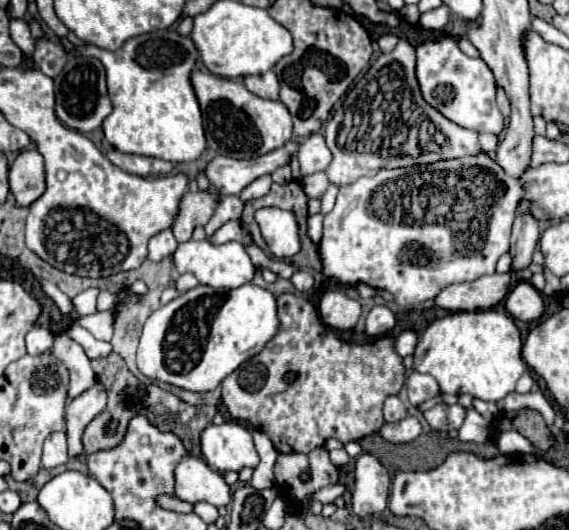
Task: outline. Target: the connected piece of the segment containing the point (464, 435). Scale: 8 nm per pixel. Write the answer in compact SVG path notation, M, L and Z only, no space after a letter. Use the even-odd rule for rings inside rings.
M466 394L458 397L459 404L466 408L466 418L458 430L458 439L462 442L477 440L484 443L492 436L491 423L474 410L472 400L473 397Z

